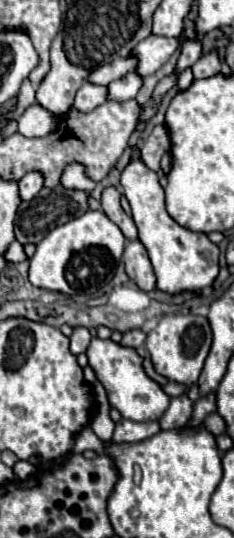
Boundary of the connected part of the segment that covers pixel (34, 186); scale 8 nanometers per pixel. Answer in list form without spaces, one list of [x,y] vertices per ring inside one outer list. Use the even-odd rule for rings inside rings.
[[[38,171],[26,173],[26,175],[20,179],[20,197],[22,197],[22,201],[34,199],[34,197],[40,193],[42,187],[44,187],[44,177],[42,177],[42,173],[38,173]]]

